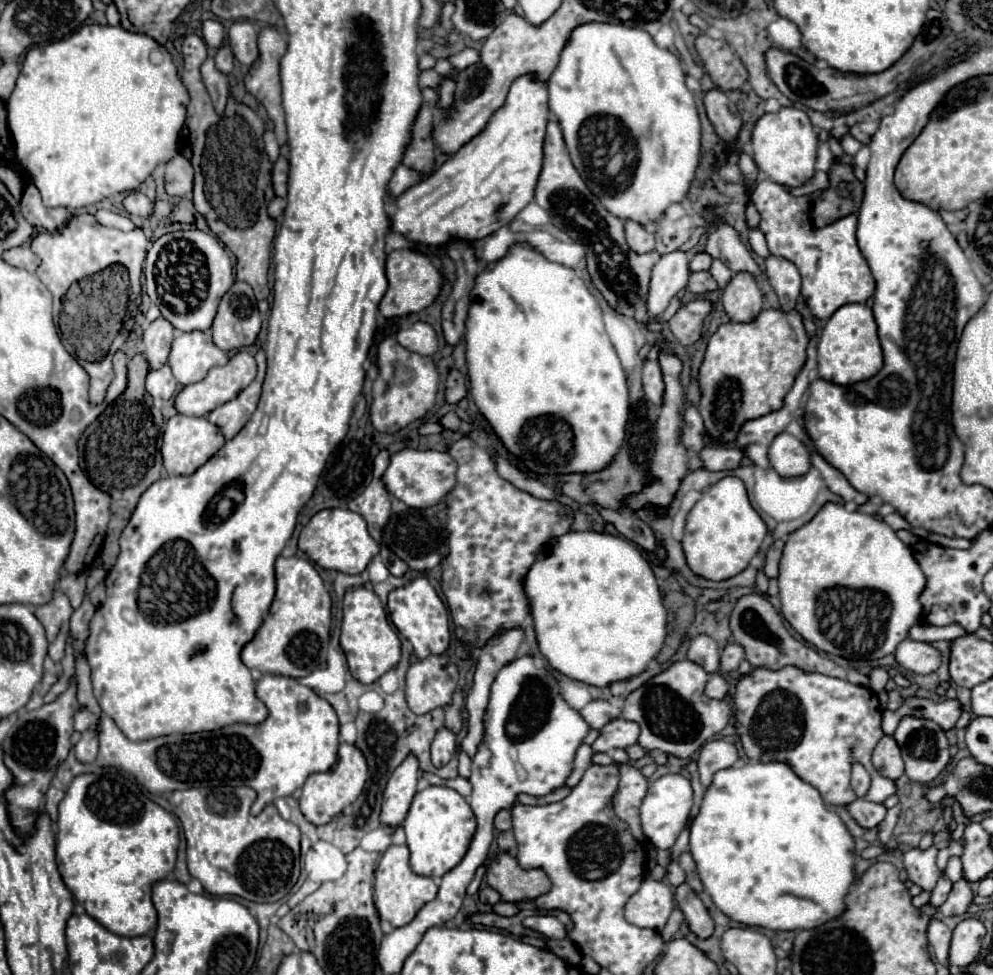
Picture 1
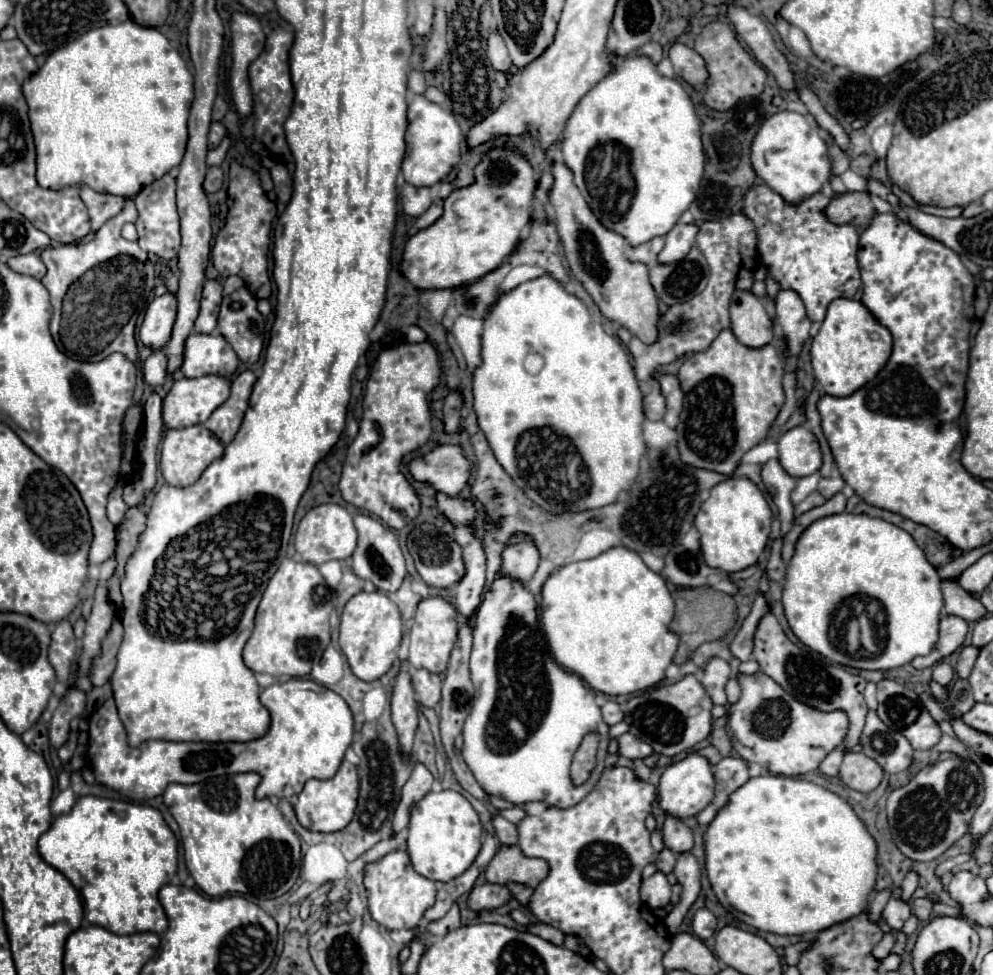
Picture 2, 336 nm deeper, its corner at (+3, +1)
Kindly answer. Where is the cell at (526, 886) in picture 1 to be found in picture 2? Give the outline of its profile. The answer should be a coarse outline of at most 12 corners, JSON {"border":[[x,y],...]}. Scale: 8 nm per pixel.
{"border":[[502,846],[486,880],[532,892],[548,864],[526,858],[518,846]]}

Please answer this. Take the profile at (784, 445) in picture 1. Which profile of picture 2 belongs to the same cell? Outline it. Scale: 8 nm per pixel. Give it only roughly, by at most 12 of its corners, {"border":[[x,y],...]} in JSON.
{"border":[[806,426],[782,434],[782,468],[794,478],[822,466],[820,444]]}

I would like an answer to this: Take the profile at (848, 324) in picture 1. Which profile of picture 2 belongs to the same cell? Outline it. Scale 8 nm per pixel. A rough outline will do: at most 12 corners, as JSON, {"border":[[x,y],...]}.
{"border":[[858,300],[830,302],[812,340],[814,376],[850,396],[892,354],[892,336]]}

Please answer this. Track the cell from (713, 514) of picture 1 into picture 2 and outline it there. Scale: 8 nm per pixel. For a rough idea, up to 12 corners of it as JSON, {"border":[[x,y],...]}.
{"border":[[748,478],[716,484],[694,520],[706,564],[738,572],[768,544]]}

